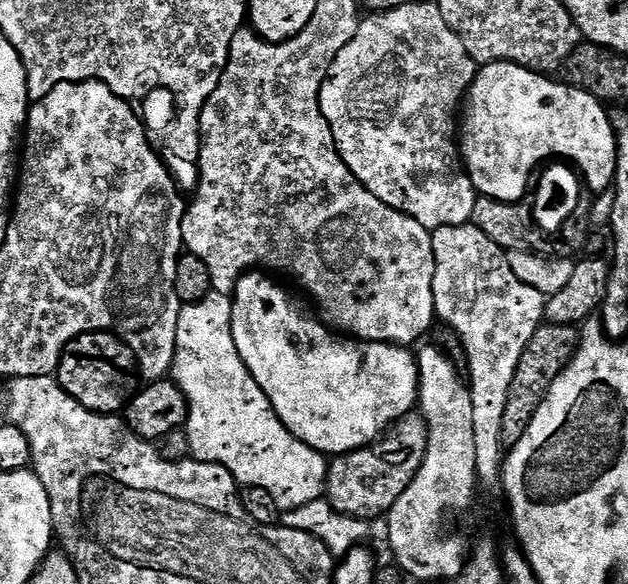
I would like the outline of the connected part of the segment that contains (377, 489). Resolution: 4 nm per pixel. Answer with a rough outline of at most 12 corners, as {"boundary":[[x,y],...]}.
{"boundary":[[417,411],[329,461],[337,513],[384,518],[427,455]]}

